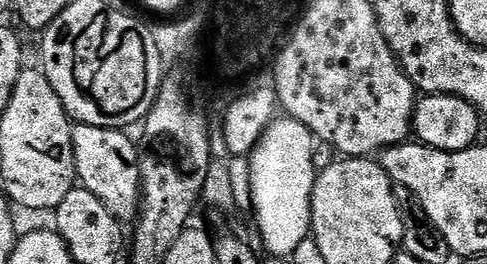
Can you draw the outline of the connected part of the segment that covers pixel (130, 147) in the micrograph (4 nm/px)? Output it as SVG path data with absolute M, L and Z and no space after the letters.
M79 122L72 127L75 170L78 179L109 206L114 216L126 218L136 211L141 200L140 149L121 129L103 126L99 122Z

